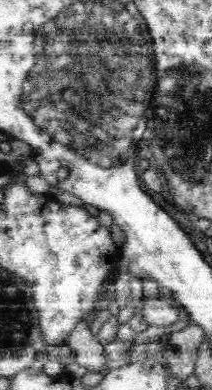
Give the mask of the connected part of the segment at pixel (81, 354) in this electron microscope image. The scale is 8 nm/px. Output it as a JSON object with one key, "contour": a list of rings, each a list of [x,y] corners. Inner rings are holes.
{"contour":[[[89,317],[89,319],[80,320],[80,323],[76,328],[74,328],[74,331],[71,333],[71,335],[68,336],[67,344],[70,347],[70,350],[75,354],[75,362],[78,363],[80,366],[83,366],[86,368],[87,372],[108,372],[108,368],[106,367],[106,353],[104,351],[104,346],[100,343],[98,340],[98,337],[96,335],[92,335],[92,332],[90,331],[90,320],[92,318]]]}

